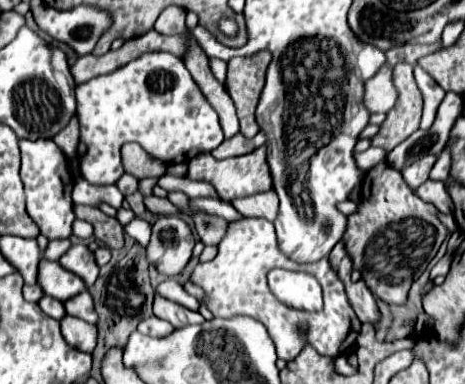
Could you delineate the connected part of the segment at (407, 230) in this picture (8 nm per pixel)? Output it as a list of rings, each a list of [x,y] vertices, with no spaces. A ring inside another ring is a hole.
[[[379,163],[367,171],[363,179],[363,201],[359,205],[359,211],[349,215],[349,225],[343,241],[347,243],[347,251],[351,251],[353,267],[361,271],[363,281],[379,299],[387,303],[407,301],[413,281],[421,277],[429,261],[435,257],[439,247],[447,239],[447,227],[439,221],[437,215],[439,215],[437,207],[433,203],[419,199],[419,195],[415,195],[415,189],[411,189],[391,165]]]

